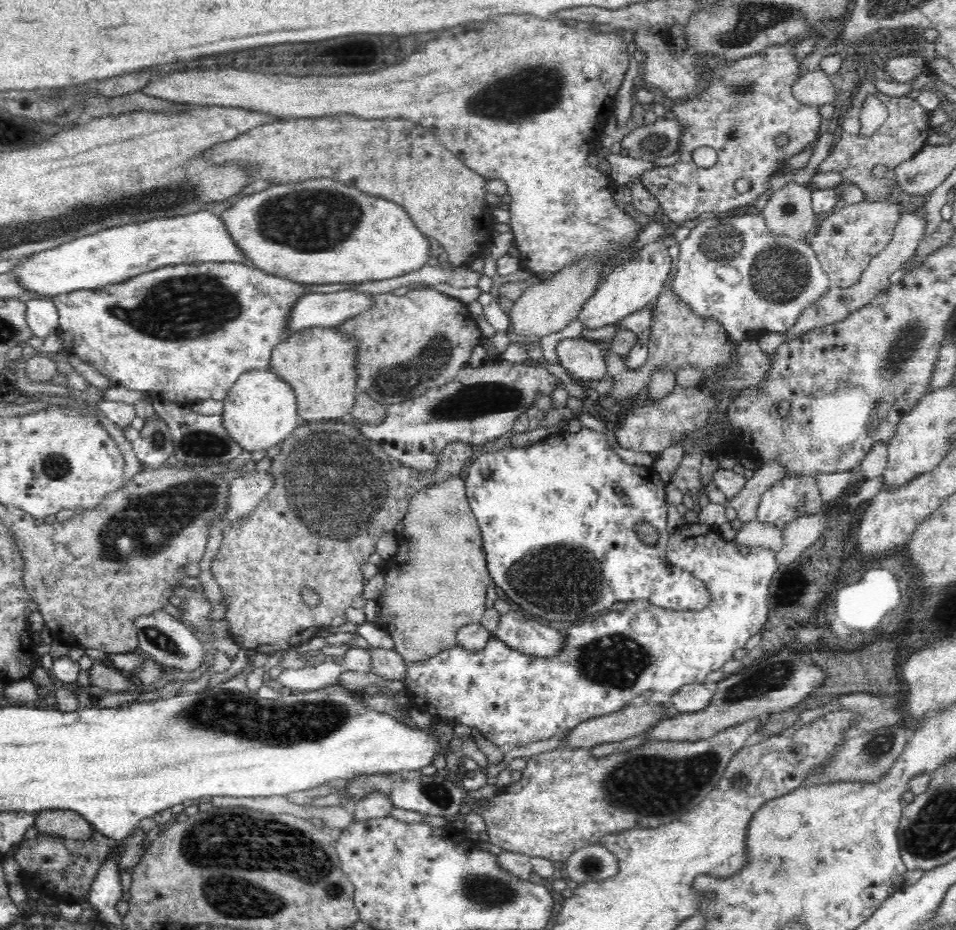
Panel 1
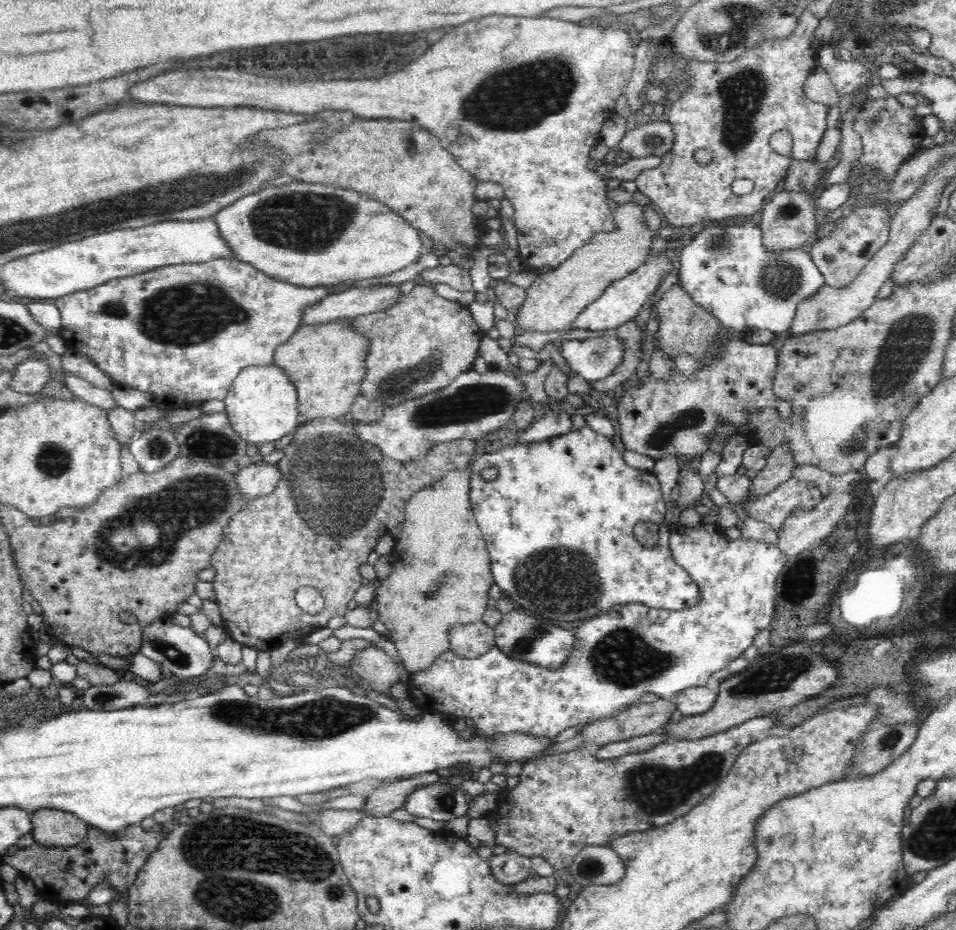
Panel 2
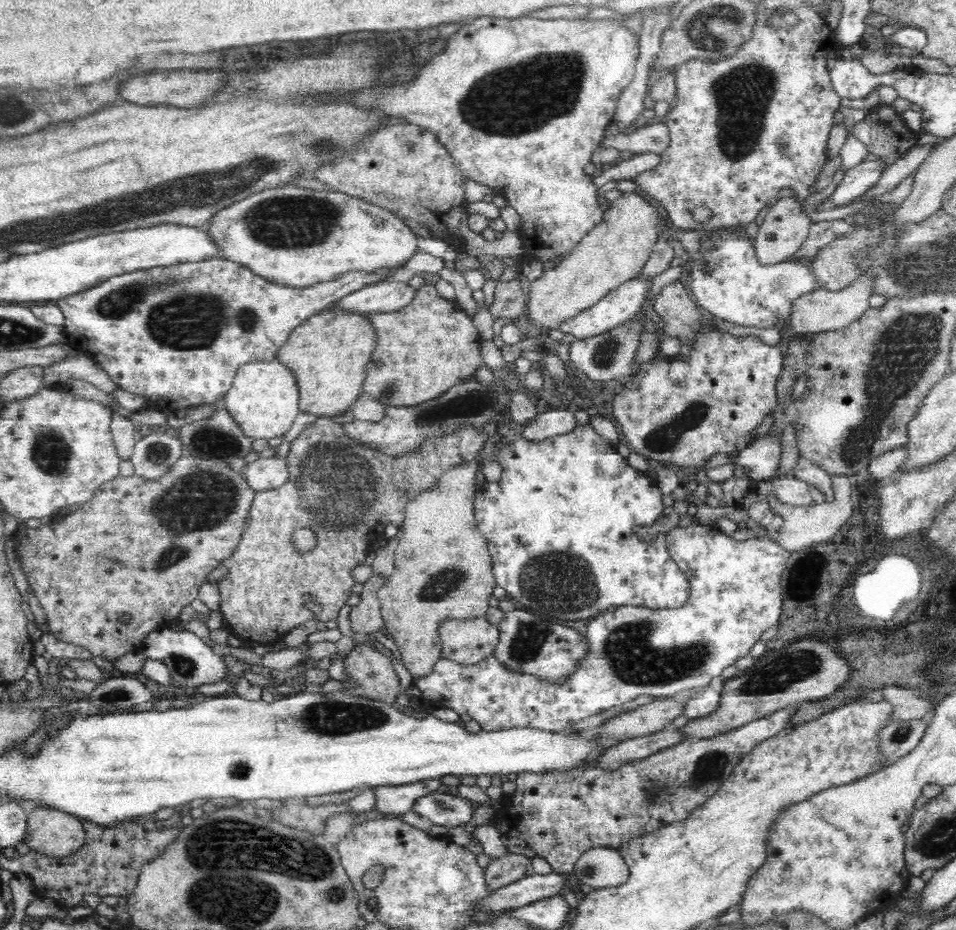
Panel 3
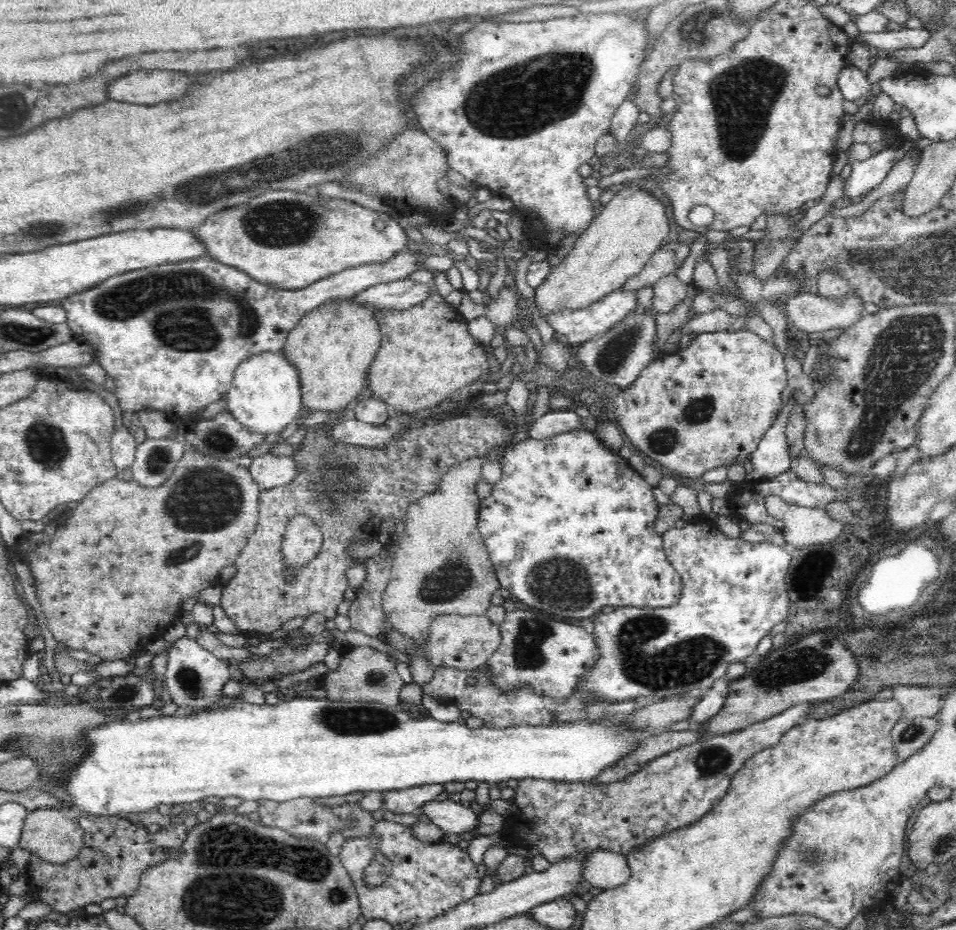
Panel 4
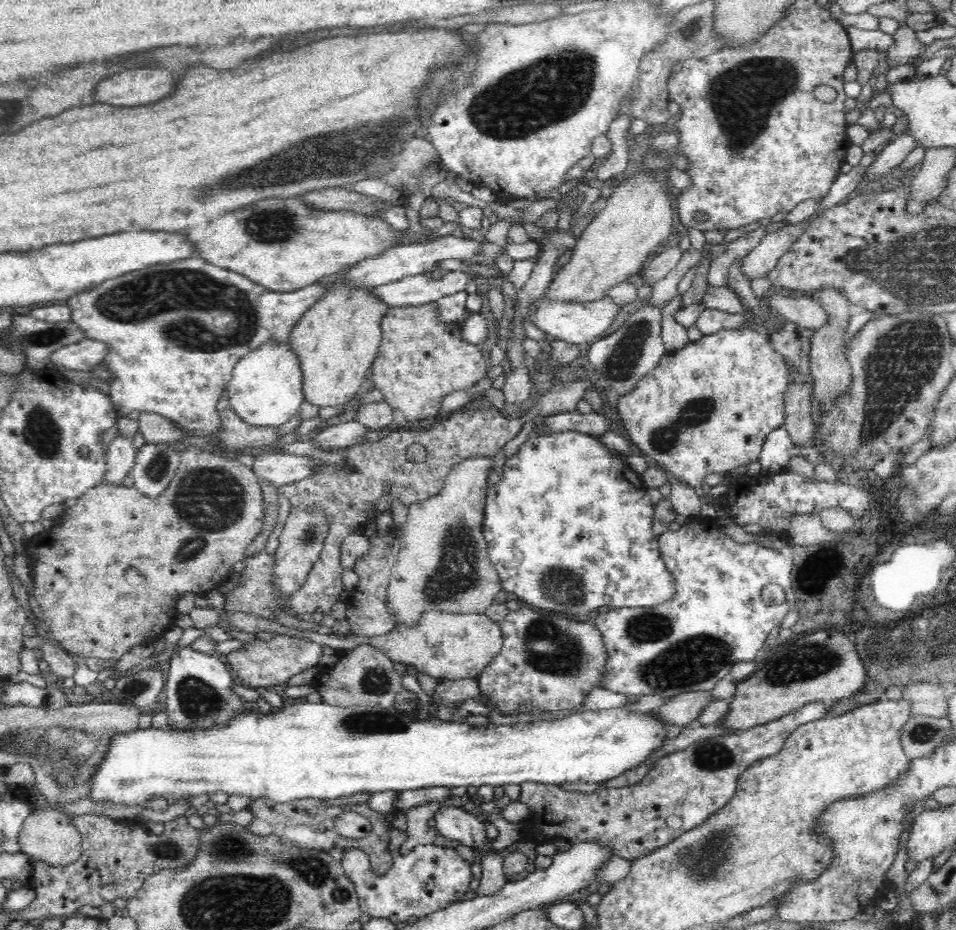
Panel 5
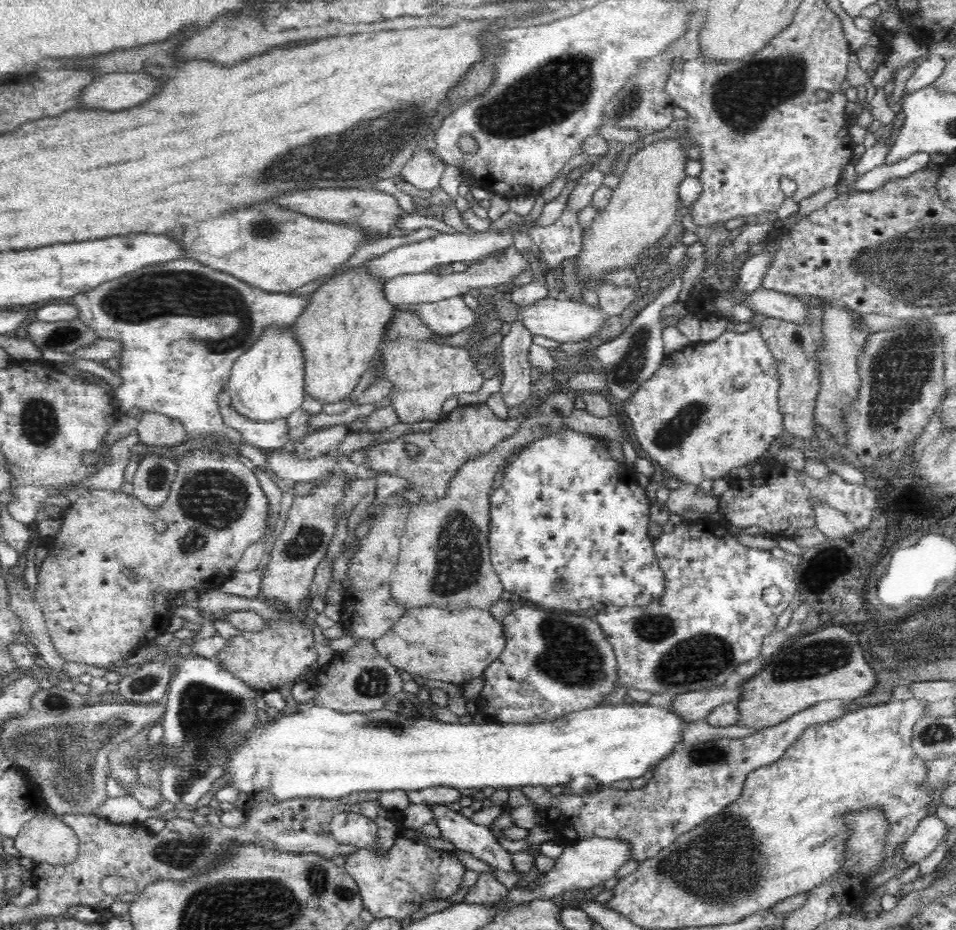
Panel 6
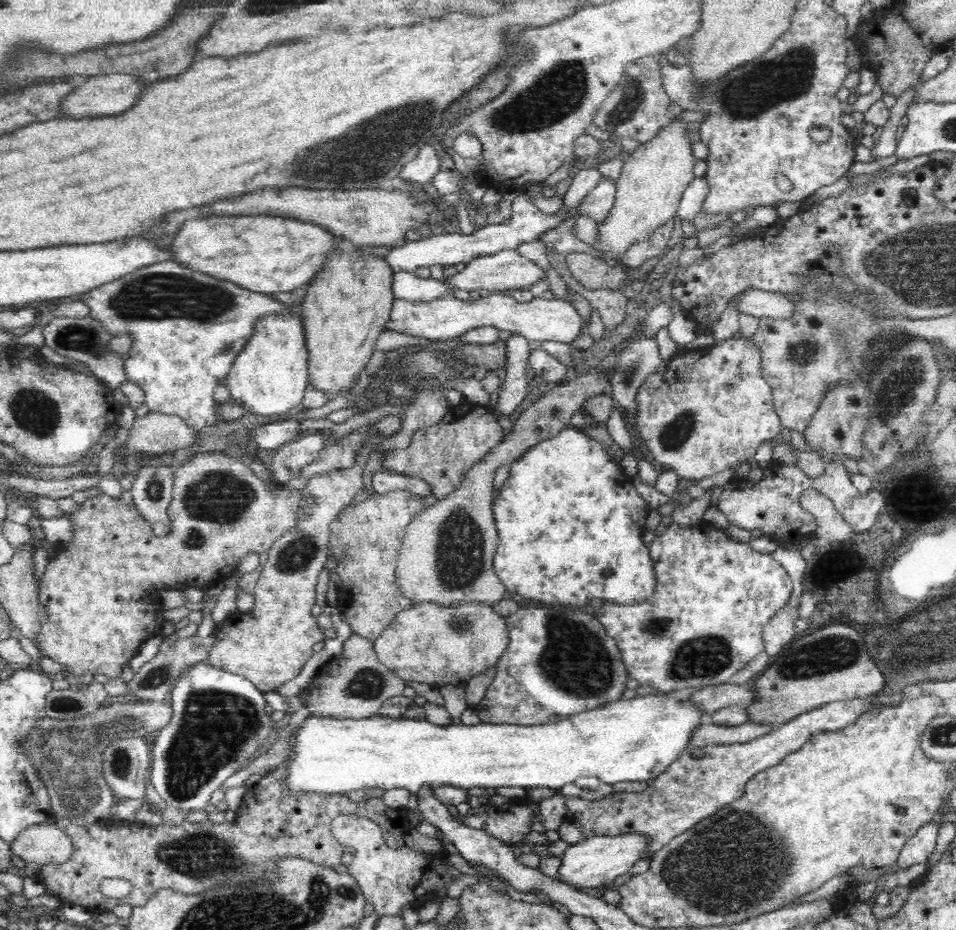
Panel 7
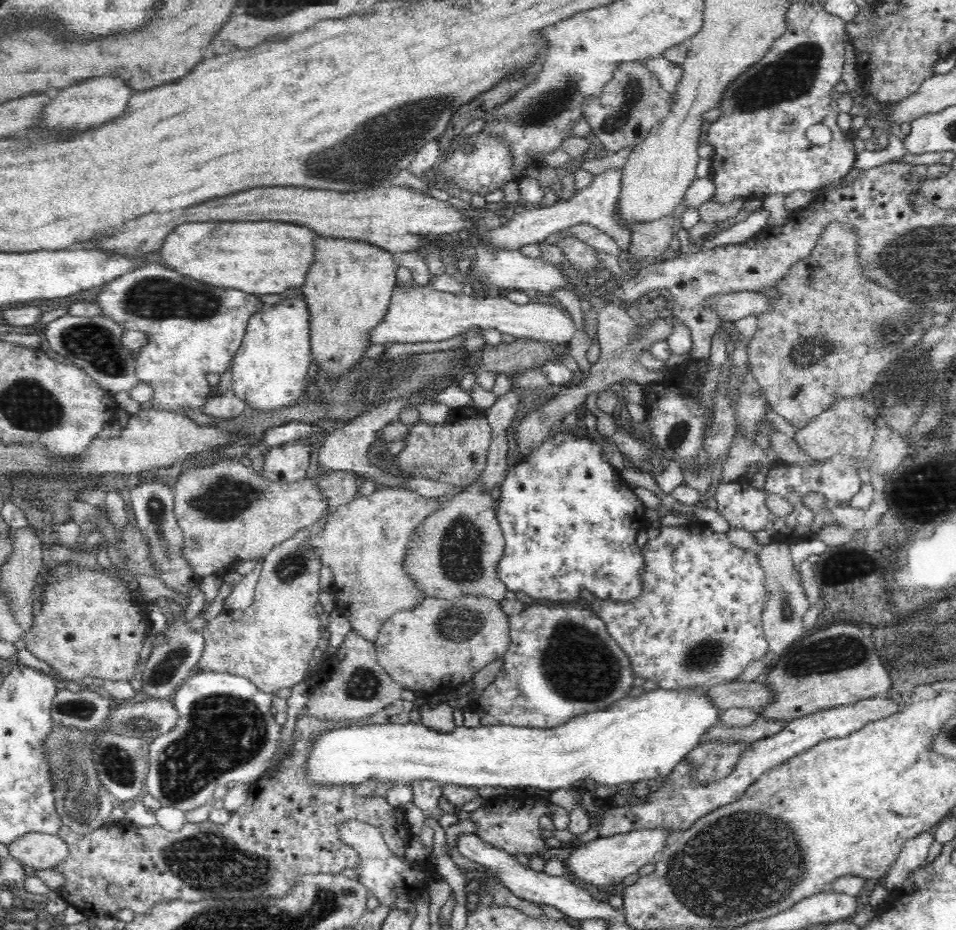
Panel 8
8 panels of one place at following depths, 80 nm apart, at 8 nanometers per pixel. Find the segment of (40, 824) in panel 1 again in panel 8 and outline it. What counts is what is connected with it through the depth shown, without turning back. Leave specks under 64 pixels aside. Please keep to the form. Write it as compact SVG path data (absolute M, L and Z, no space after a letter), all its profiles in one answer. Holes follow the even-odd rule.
M24 834L8 845L12 858L35 869L53 868L61 863L69 852L66 843L56 835Z

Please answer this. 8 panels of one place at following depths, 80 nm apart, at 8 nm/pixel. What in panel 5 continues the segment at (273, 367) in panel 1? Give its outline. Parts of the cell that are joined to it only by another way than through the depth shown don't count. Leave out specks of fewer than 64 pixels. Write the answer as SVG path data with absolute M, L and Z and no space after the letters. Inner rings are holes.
M344 281L328 289L293 326L288 343L301 363L306 402L319 407L336 406L358 395L380 348L381 320L390 308L373 293L366 286L354 289L354 285Z

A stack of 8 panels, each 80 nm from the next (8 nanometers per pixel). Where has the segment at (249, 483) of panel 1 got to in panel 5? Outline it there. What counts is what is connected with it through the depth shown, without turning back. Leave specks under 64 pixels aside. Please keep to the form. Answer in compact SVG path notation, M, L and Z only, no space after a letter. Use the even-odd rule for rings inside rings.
M276 450L274 453L268 452L257 456L251 469L259 479L267 480L270 482L270 485L280 488L288 484L293 484L293 482L301 481L307 476L316 473L316 462L317 460L310 459L310 457L304 455L288 454Z

